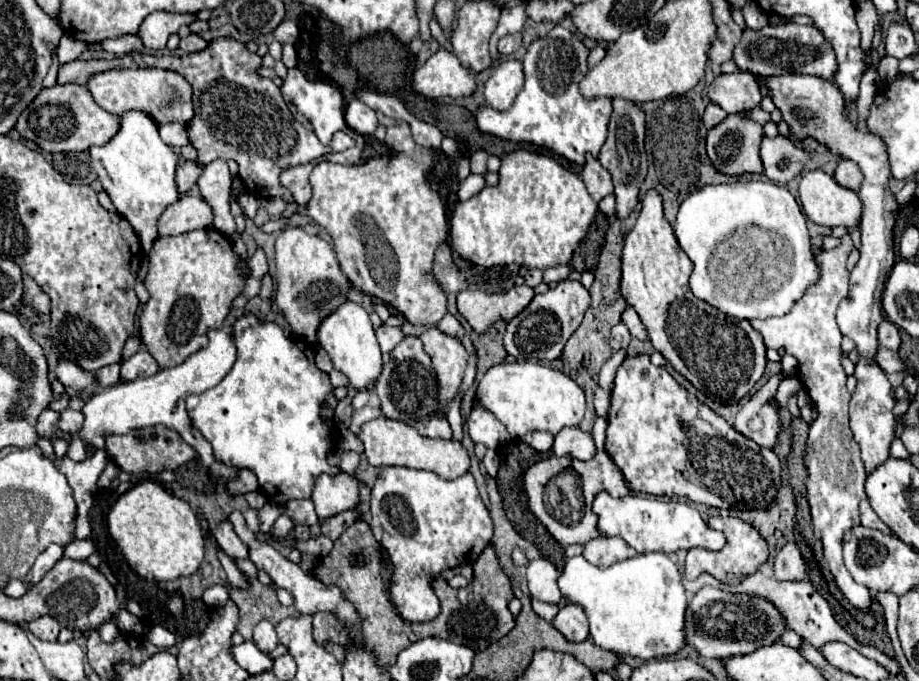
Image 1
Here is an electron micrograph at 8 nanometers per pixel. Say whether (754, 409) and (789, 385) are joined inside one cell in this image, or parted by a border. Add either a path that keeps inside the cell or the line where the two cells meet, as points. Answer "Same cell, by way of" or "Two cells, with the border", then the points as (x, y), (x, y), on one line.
Two cells, with the border (778, 408), (778, 406), (774, 403), (773, 398), (775, 397), (775, 392), (777, 391), (779, 384), (785, 378), (797, 376)

